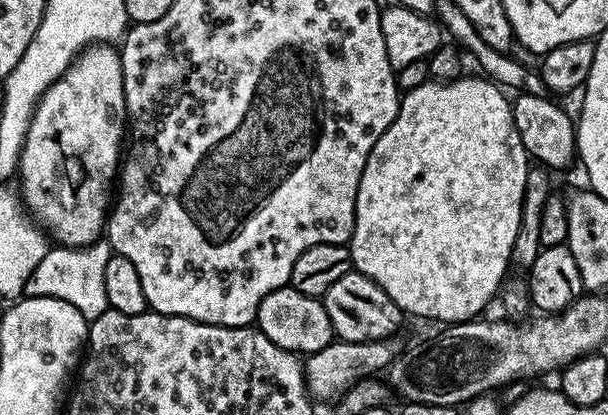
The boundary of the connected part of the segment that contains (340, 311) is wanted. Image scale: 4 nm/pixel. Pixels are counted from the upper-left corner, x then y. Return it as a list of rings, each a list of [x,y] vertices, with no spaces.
[[[351,271],[340,275],[320,300],[328,311],[328,319],[332,319],[335,338],[343,341],[375,341],[395,336],[404,320],[402,309],[396,307],[386,292],[363,273]]]

